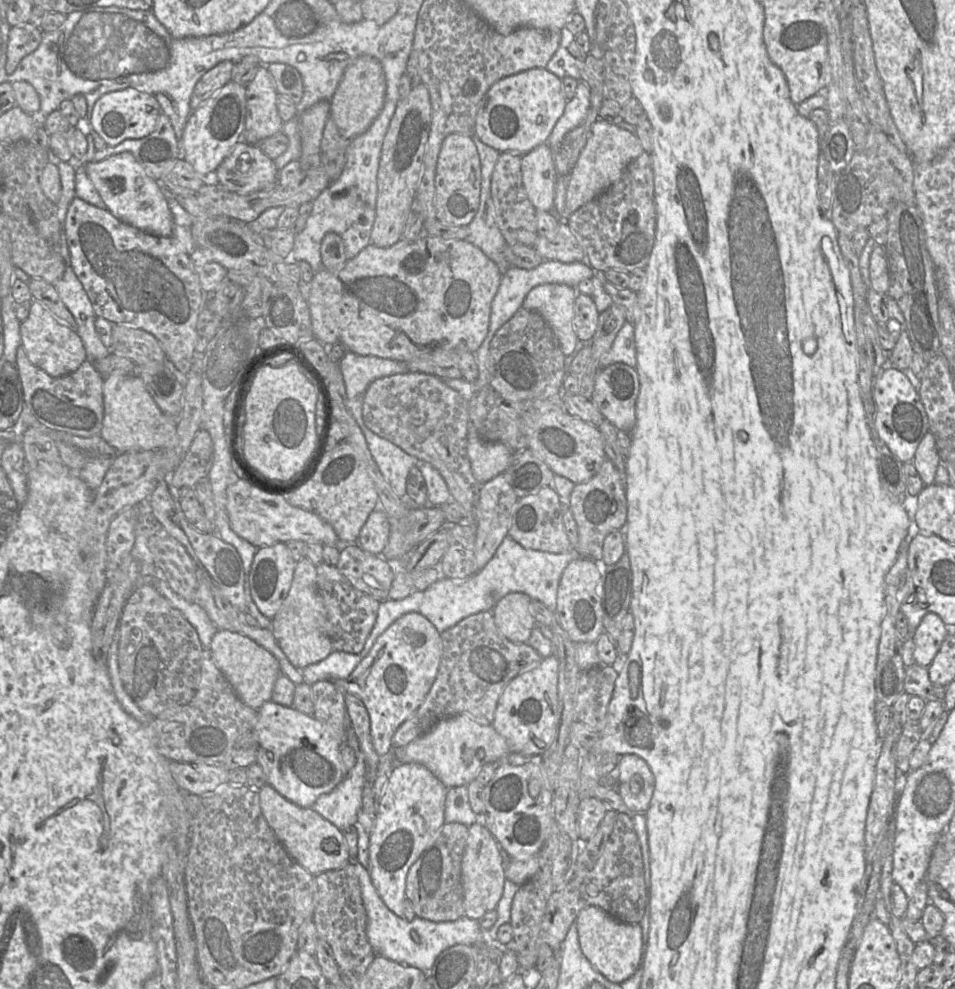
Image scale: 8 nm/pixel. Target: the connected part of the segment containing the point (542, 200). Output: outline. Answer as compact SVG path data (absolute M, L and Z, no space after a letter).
M548 143L522 155L522 180L529 200L539 211L553 211L557 170Z

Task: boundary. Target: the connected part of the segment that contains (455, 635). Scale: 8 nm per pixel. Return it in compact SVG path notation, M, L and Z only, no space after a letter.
M492 611L470 615L441 633L442 655L435 681L419 708L396 730L392 747L403 748L431 729L442 719L467 714L481 724L491 724L500 695L507 684L528 668L538 664L543 657L527 642L508 640L497 628Z

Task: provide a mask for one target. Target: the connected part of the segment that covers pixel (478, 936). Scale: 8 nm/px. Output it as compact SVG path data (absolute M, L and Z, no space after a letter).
M356 859L353 860L355 874L361 886L361 895L367 915L366 935L368 942L372 946L376 955L381 955L389 960L400 964L406 964L429 972L436 958L445 949L456 944L478 945L484 941L498 941L497 932L501 925L510 923L512 900L519 885L505 880L503 893L496 907L497 919L494 925L484 931L479 925L479 921L462 916L455 921L432 922L416 917L412 921L396 916L390 911L382 901L375 889L369 871L364 868Z

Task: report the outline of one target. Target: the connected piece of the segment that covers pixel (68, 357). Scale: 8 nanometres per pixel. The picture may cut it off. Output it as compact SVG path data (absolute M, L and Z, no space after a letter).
M32 301L28 317L20 323L21 345L29 361L52 377L76 371L87 360L78 333L54 317L41 303Z

